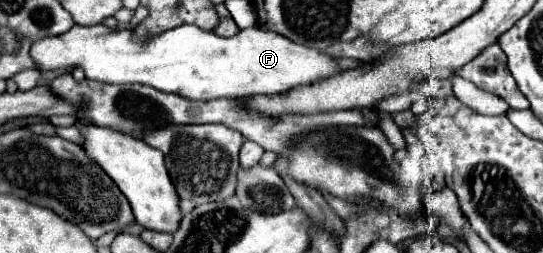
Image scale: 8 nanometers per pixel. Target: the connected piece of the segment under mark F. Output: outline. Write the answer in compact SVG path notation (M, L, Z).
M74 25L64 35L40 39L32 45L30 53L42 71L82 67L88 79L104 83L144 83L186 99L286 93L302 85L330 79L342 71L336 59L324 55L324 51L292 43L290 39L284 39L284 35L260 27L244 29L228 39L218 37L212 31L202 31L196 25L180 25L156 35L156 39L150 39L148 43L134 43L130 37L132 31L126 29Z

